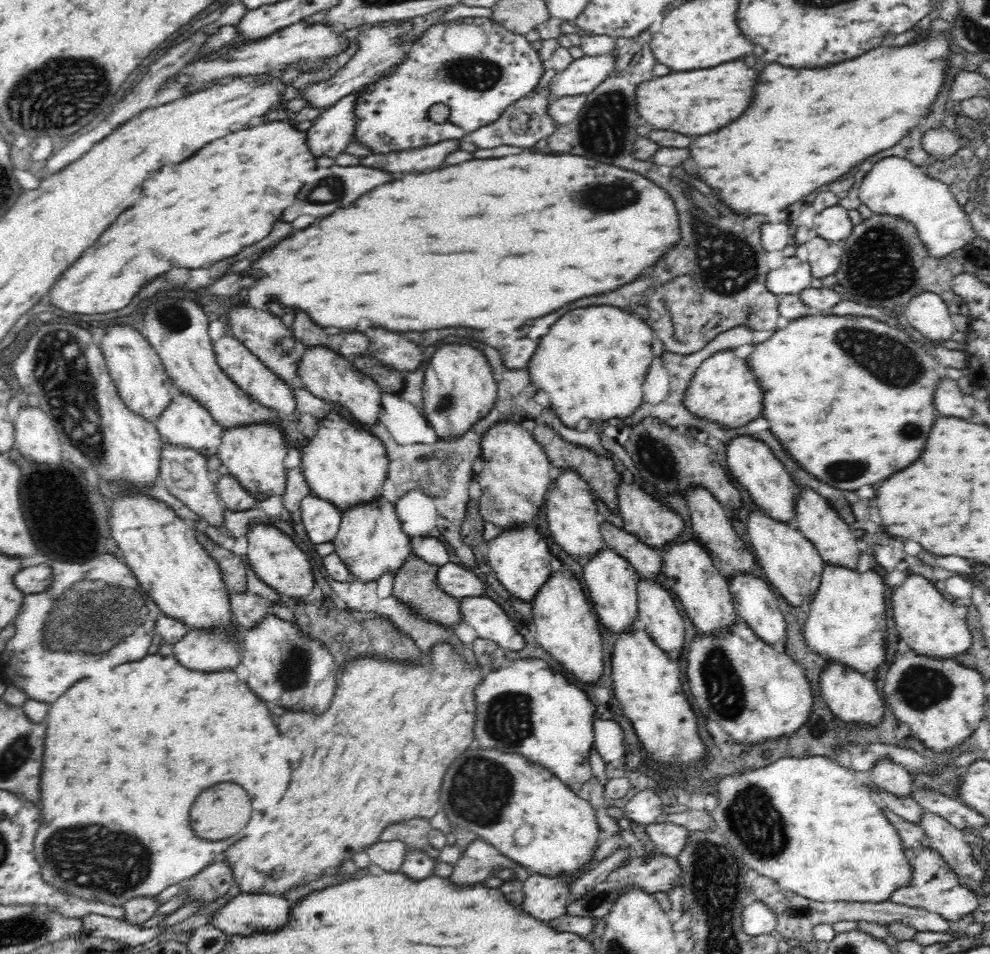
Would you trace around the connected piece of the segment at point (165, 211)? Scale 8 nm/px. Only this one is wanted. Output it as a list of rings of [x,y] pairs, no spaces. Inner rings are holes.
[[[275,120],[270,121],[268,124],[262,123],[262,126],[256,126],[256,128],[246,128],[246,130],[240,130],[240,132],[234,132],[222,140],[216,140],[216,142],[210,142],[208,146],[204,146],[202,150],[196,152],[196,156],[192,156],[190,160],[182,162],[182,164],[176,164],[176,166],[166,166],[162,168],[162,172],[158,172],[158,176],[154,176],[148,184],[144,184],[144,190],[142,190],[142,200],[128,208],[126,212],[122,212],[116,222],[98,238],[98,242],[94,246],[90,246],[82,258],[71,264],[64,272],[62,276],[56,280],[53,284],[53,288],[50,290],[50,301],[58,310],[66,310],[66,312],[76,312],[76,314],[104,314],[104,312],[110,312],[110,310],[120,310],[124,306],[130,304],[130,300],[134,298],[134,294],[142,288],[142,284],[150,282],[154,276],[170,270],[170,268],[202,268],[206,266],[208,262],[218,262],[218,260],[224,260],[224,258],[230,258],[234,254],[238,254],[242,248],[266,238],[274,226],[274,222],[280,220],[282,212],[292,206],[296,202],[296,196],[298,192],[302,190],[302,186],[306,182],[302,182],[304,178],[308,178],[308,174],[312,174],[318,166],[316,165],[316,157],[310,153],[308,144],[306,144],[306,129],[303,126],[294,126],[288,121]]]

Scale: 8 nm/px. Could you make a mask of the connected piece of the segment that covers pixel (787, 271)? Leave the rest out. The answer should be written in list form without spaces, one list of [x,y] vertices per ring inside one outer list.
[[[797,256],[786,257],[776,269],[766,276],[766,287],[777,295],[801,294],[812,282],[810,263]]]

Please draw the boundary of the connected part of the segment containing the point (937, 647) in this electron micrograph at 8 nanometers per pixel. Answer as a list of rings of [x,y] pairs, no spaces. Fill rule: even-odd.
[[[920,574],[908,575],[892,594],[892,608],[896,628],[902,640],[902,646],[918,654],[937,659],[954,659],[956,655],[968,650],[973,641],[970,626],[953,610],[934,584]]]

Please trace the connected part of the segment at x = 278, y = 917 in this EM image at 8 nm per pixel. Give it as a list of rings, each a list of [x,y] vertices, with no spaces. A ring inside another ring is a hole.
[[[239,893],[212,916],[212,924],[226,934],[252,934],[262,928],[282,928],[288,922],[288,912],[290,904],[280,896]],[[226,910],[230,912],[228,918]]]

